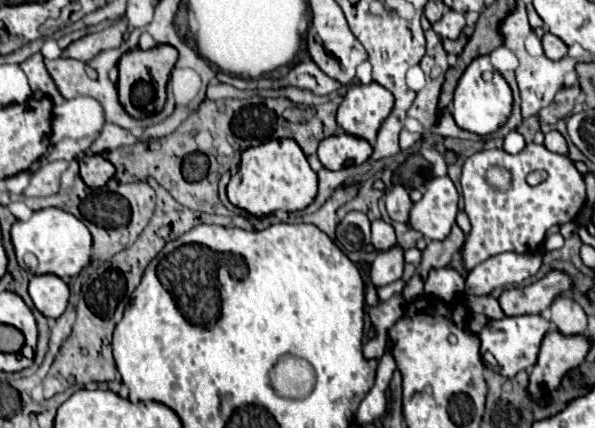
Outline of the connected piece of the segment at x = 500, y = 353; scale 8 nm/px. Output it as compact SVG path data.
M524 314L524 316L506 316L502 320L492 320L486 328L480 330L480 342L482 342L482 354L492 352L494 358L500 362L502 370L500 374L506 378L516 376L520 370L528 370L536 364L540 342L550 330L550 322L544 316Z

